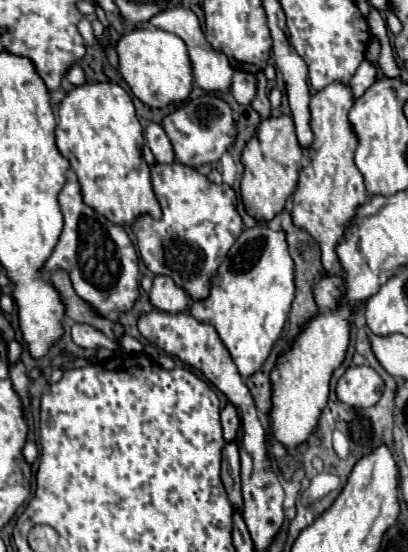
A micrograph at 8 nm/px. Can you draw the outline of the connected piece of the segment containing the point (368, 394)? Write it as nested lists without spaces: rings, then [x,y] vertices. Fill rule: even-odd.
[[[367,364],[351,366],[337,382],[337,398],[353,408],[375,406],[383,392],[383,378]]]

